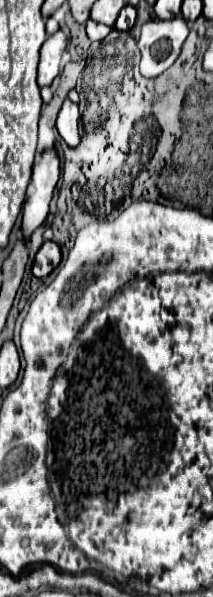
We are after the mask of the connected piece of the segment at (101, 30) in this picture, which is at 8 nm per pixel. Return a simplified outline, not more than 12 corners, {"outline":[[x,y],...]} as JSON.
{"outline":[[87,22],[87,36],[91,42],[103,40],[109,26],[99,22]]}

